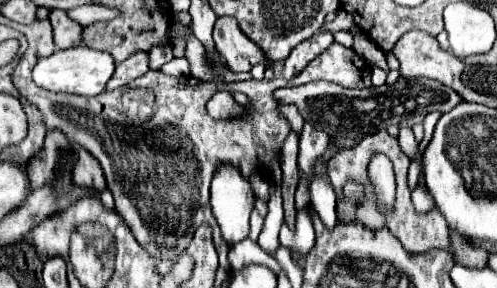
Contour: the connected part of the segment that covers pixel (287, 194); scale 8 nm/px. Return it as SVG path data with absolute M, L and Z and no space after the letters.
M294 132L282 144L280 150L280 166L282 166L282 200L284 200L284 222L290 230L294 230L296 208L294 208L294 190L298 184L298 136Z

